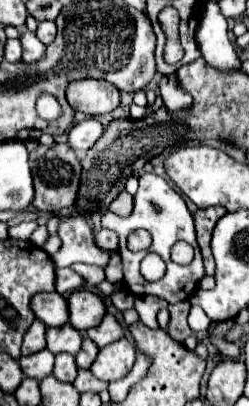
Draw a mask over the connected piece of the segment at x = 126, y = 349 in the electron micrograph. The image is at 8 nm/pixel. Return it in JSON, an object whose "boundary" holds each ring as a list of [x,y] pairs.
{"boundary":[[[122,338],[118,342],[102,348],[90,370],[96,378],[106,380],[106,382],[114,382],[114,380],[124,378],[132,370],[134,356],[136,356],[134,346],[126,338]]]}

